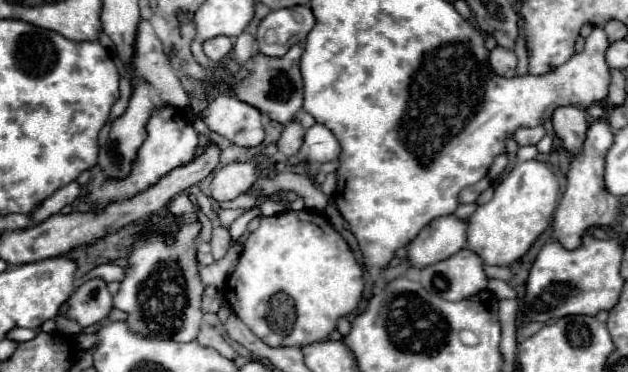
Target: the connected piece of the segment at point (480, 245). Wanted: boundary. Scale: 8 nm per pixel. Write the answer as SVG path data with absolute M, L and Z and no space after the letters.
M528 160L516 164L502 184L496 188L494 198L476 208L466 228L466 248L476 252L484 264L510 266L522 258L534 240L548 228L550 216L558 202L558 180L550 166L542 160Z

